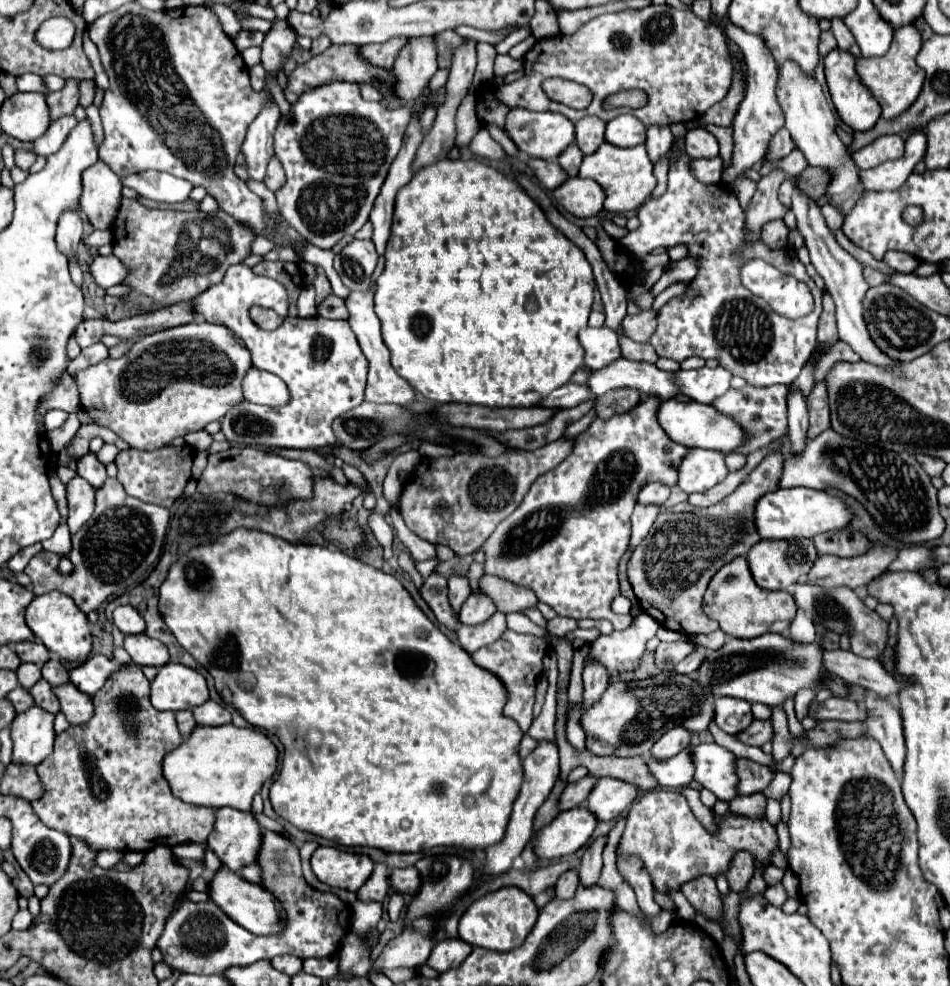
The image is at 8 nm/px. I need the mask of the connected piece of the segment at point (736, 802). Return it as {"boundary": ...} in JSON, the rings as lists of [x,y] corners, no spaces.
{"boundary":[[[753,794],[753,796],[737,796],[729,802],[729,808],[735,814],[747,814],[755,818],[757,814],[761,816],[765,812],[765,796],[763,794]]]}

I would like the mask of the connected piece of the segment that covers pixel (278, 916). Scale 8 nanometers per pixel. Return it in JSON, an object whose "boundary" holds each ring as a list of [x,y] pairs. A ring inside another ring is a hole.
{"boundary":[[[225,866],[211,880],[209,896],[213,898],[213,902],[225,914],[229,914],[229,918],[233,918],[239,926],[243,926],[245,930],[249,930],[249,932],[253,932],[257,936],[281,934],[281,930],[285,930],[285,918],[283,918],[283,906],[281,906],[281,902],[269,890],[243,880],[239,874],[227,870]]]}

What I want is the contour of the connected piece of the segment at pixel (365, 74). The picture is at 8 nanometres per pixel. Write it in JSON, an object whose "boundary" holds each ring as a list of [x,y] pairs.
{"boundary":[[[343,44],[343,46],[329,46],[323,54],[313,56],[309,62],[301,64],[295,68],[295,72],[289,76],[289,84],[285,90],[285,98],[293,104],[297,102],[297,98],[311,88],[317,86],[325,86],[329,82],[339,82],[339,80],[347,80],[347,82],[357,82],[357,84],[369,84],[373,88],[377,88],[381,92],[381,104],[401,104],[401,98],[397,98],[397,94],[393,94],[393,70],[385,70],[379,66],[369,66],[369,62],[365,62],[365,58],[359,54],[359,48],[353,44]]]}

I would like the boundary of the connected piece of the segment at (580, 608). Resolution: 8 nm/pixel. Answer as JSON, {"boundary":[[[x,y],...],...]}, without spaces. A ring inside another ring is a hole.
{"boundary":[[[643,396],[641,404],[627,414],[615,414],[607,422],[599,418],[593,420],[593,424],[579,434],[573,452],[557,468],[539,476],[515,512],[507,516],[485,540],[485,574],[517,586],[533,588],[539,602],[549,604],[559,616],[575,620],[605,618],[615,630],[625,630],[633,618],[613,614],[609,604],[613,596],[619,594],[617,562],[629,546],[631,512],[637,502],[637,494],[649,482],[675,486],[677,466],[681,466],[681,458],[689,452],[685,446],[671,442],[671,438],[657,424],[655,412],[659,402],[661,398]]]}

